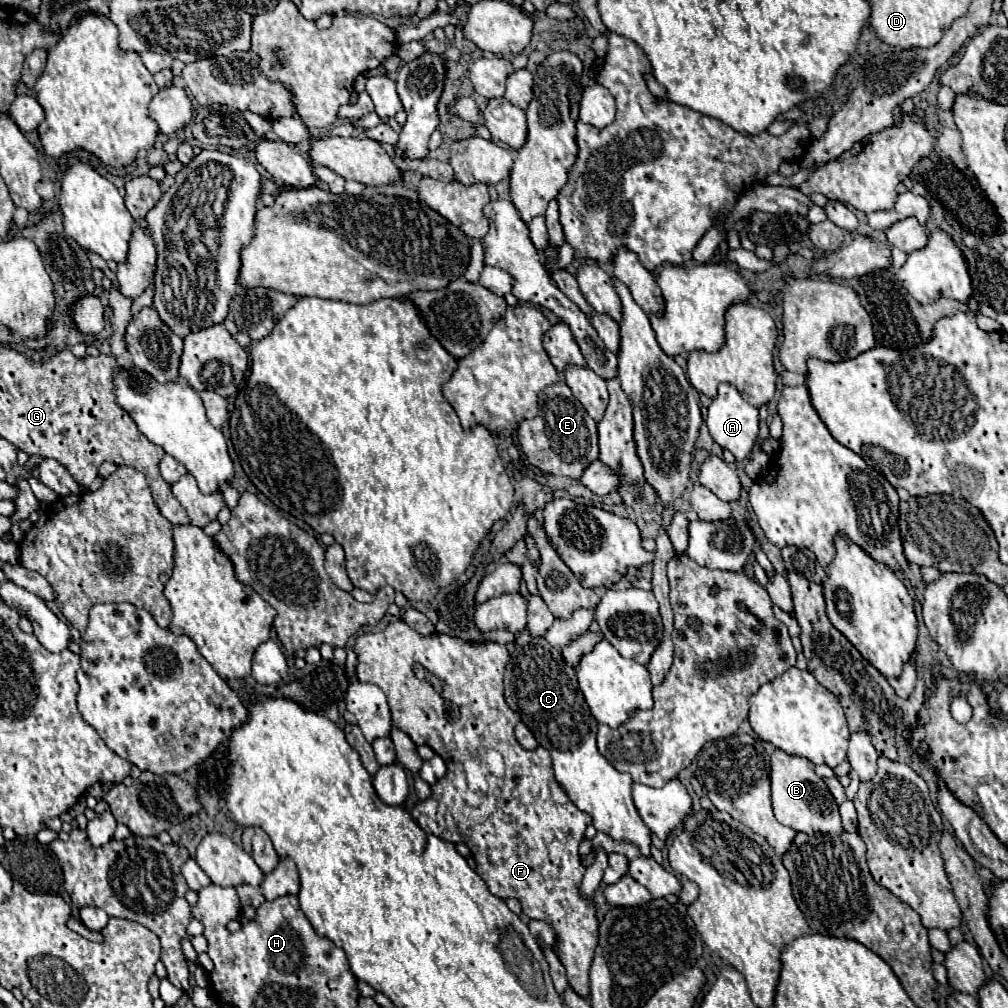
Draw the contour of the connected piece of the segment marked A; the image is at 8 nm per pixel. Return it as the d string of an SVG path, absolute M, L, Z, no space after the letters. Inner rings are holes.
M722 383L718 387L718 397L712 401L712 405L708 407L708 417L706 417L706 425L710 429L710 437L722 447L722 449L728 449L736 461L744 461L754 443L756 443L756 437L758 437L758 423L760 423L760 417L758 417L758 409L748 405L742 395L736 391L736 387L732 387L730 383Z

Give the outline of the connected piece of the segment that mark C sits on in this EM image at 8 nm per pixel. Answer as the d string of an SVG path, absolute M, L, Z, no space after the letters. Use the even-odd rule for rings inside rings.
M522 633L516 639L516 649L512 653L512 659L504 673L504 687L506 687L506 699L514 711L520 713L526 727L536 735L536 741L546 747L552 755L554 763L554 775L560 787L566 791L570 801L580 809L586 811L594 827L614 841L628 841L632 843L644 857L650 857L650 829L642 823L634 803L632 803L632 777L628 773L616 771L596 749L596 719L592 717L584 695L578 689L576 671L564 663L564 657L558 649L554 649L544 637L534 637L530 633Z

